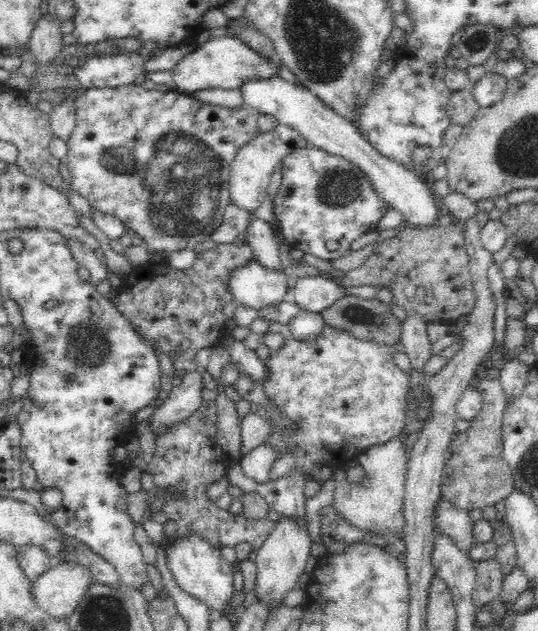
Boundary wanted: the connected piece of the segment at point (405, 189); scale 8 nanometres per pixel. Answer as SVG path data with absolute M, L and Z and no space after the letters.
M276 75L266 79L244 80L240 86L240 95L244 104L254 108L259 113L274 117L279 124L291 126L297 130L302 138L306 139L308 147L321 148L330 154L335 154L353 162L372 181L376 194L396 208L403 216L404 221L416 226L430 226L434 218L438 218L438 208L434 203L434 193L430 189L429 179L416 175L413 170L408 170L402 163L382 156L362 136L350 121L334 113L330 107L322 104L316 95L310 93L306 87L296 85L278 78Z

